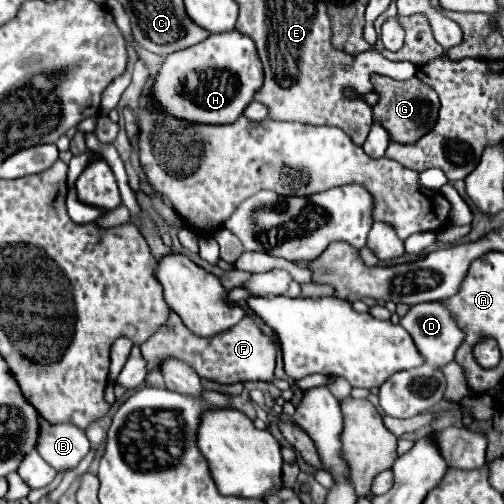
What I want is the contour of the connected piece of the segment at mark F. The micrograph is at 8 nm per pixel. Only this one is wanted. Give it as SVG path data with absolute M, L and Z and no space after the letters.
M170 309L168 321L164 323L164 327L160 327L148 341L144 341L140 349L142 349L144 359L148 361L148 369L158 367L158 363L164 357L176 357L176 359L184 359L190 367L194 367L202 379L222 383L222 385L244 383L244 381L266 381L273 383L280 390L289 389L292 383L302 390L308 390L327 384L327 377L321 374L309 375L294 381L276 379L274 376L274 365L276 365L274 335L266 335L262 327L248 315L244 316L238 325L230 327L228 331L206 339L206 337L194 335L182 323L182 319Z

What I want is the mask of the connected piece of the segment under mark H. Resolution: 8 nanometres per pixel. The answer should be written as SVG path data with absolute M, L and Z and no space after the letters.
M236 29L210 35L204 43L176 51L162 63L154 83L156 103L180 119L194 123L232 123L264 83L264 71L254 41Z

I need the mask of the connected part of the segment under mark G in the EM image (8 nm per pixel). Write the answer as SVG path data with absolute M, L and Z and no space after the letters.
M374 75L372 83L374 83L374 91L380 95L380 103L374 107L374 121L386 127L392 141L416 143L424 133L432 131L440 109L438 95L432 87L424 85L418 77L412 77L408 81L394 81L390 77Z

